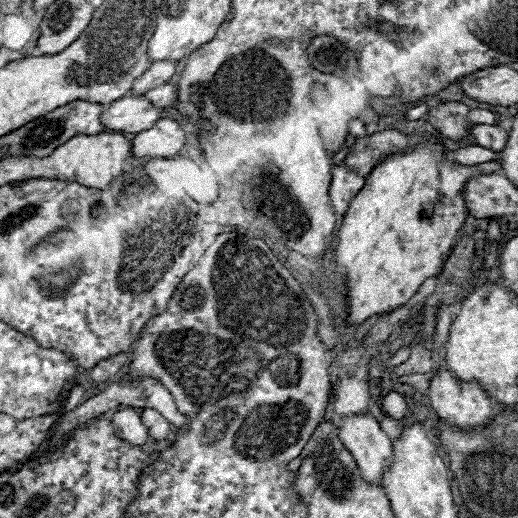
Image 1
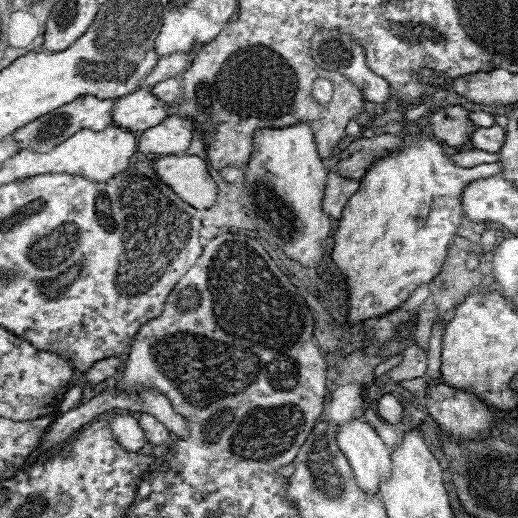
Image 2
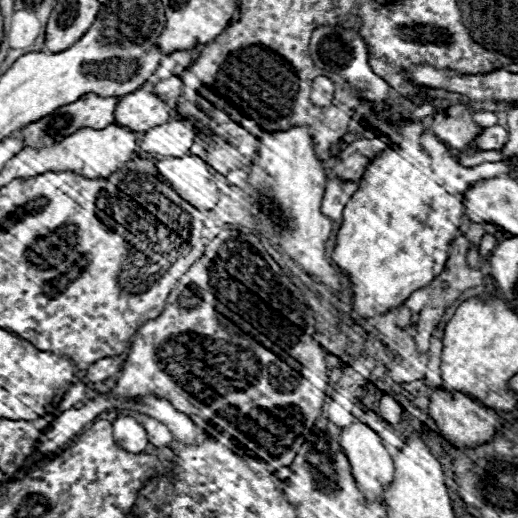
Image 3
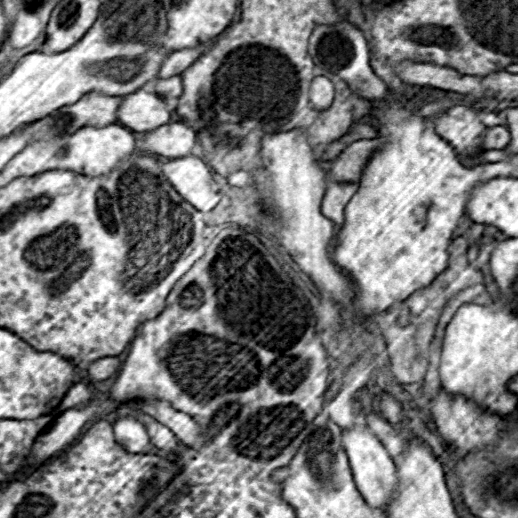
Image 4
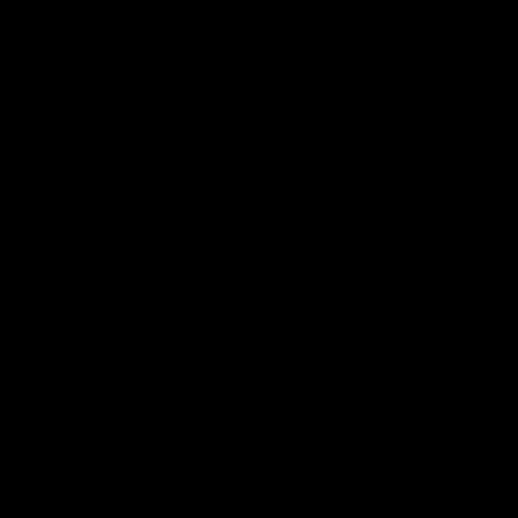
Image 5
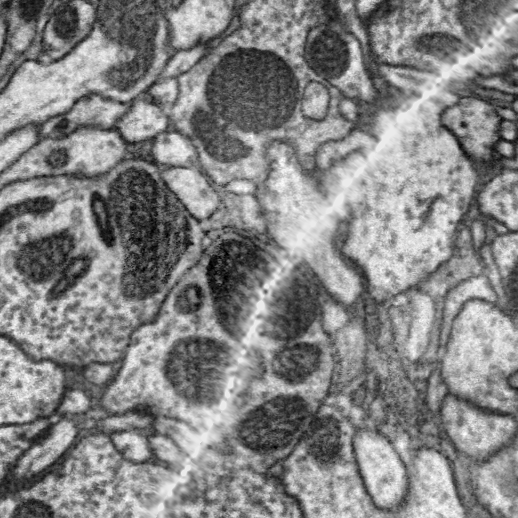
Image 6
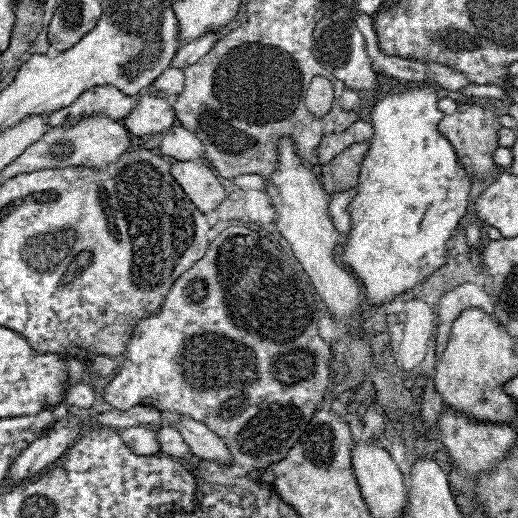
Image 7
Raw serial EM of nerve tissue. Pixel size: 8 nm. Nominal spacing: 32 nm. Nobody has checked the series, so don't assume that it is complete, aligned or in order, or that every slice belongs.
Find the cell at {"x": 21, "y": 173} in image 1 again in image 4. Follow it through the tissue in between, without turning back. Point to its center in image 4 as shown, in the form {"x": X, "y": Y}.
{"x": 92, "y": 151}

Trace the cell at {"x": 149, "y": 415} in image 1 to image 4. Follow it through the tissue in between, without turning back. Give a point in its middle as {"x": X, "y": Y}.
{"x": 161, "y": 437}

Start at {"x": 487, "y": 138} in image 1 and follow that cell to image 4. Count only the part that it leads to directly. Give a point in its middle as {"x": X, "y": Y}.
{"x": 497, "y": 138}

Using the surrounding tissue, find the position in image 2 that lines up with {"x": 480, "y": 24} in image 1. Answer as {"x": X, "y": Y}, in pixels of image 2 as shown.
{"x": 476, "y": 29}

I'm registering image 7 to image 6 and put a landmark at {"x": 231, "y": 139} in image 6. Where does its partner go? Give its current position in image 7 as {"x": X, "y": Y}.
{"x": 236, "y": 132}

